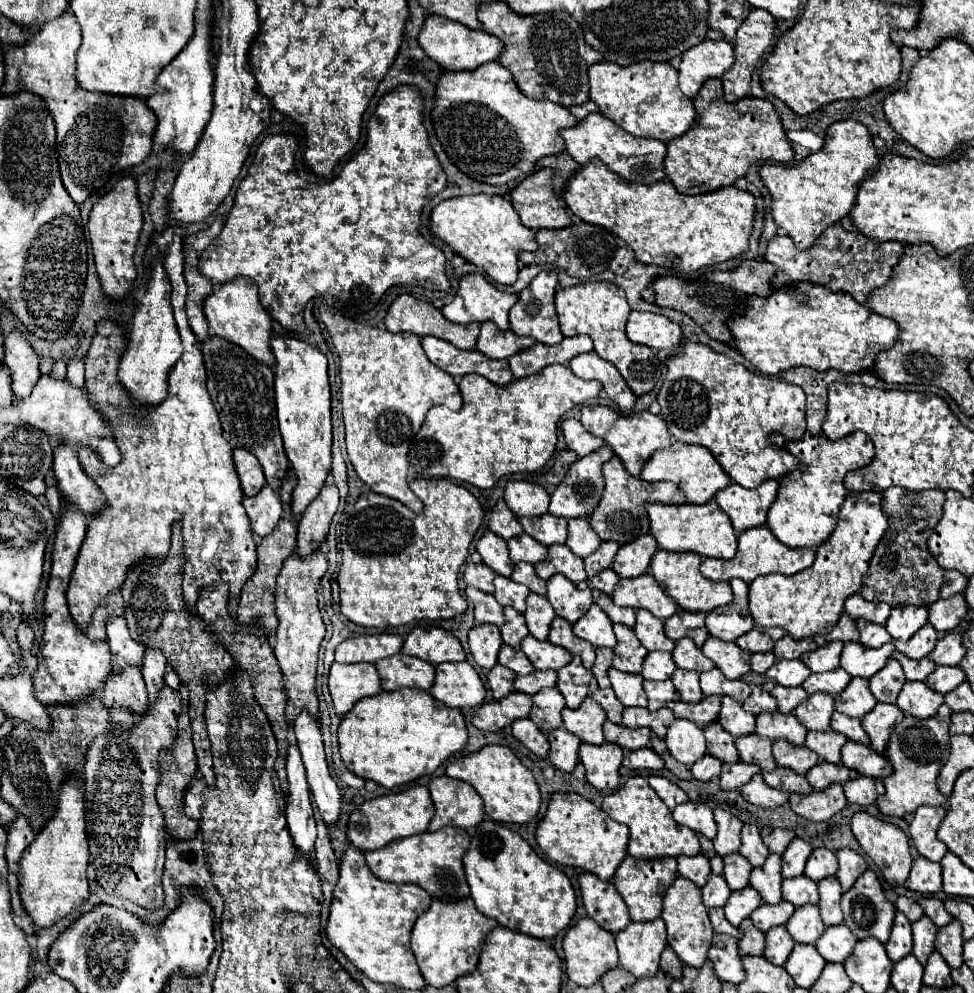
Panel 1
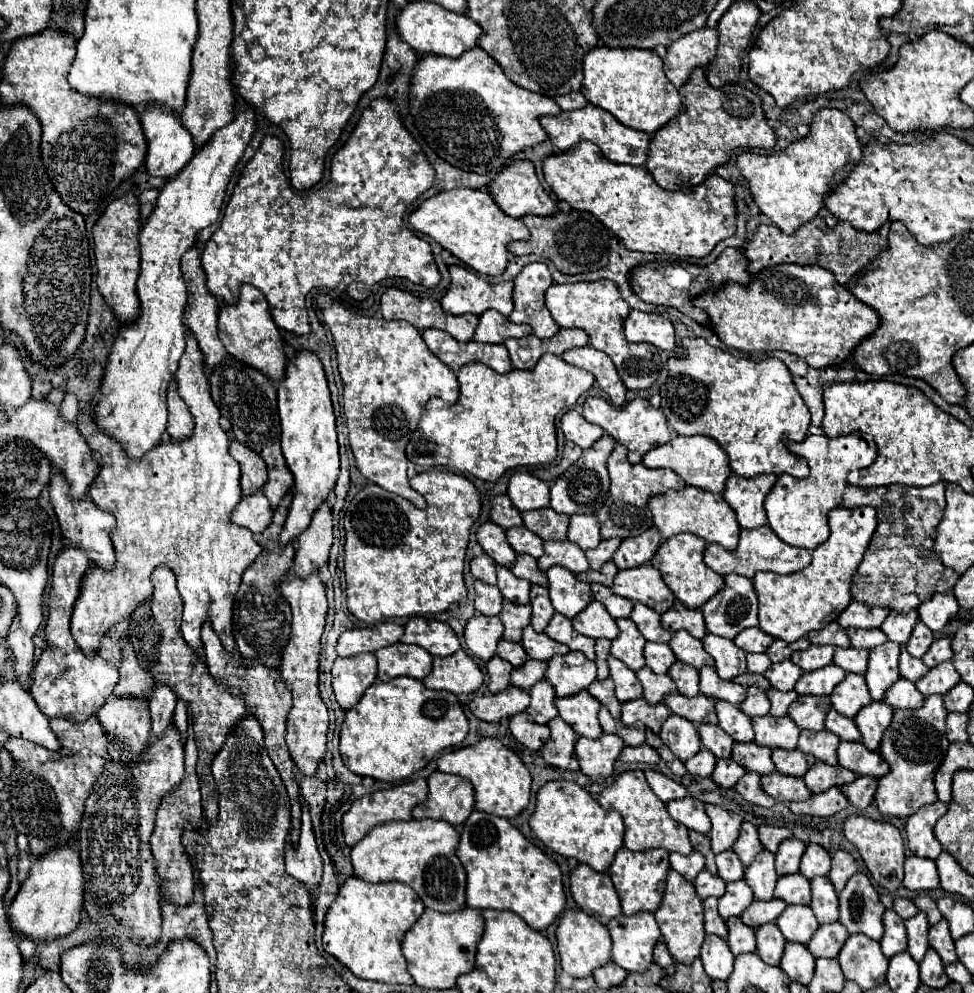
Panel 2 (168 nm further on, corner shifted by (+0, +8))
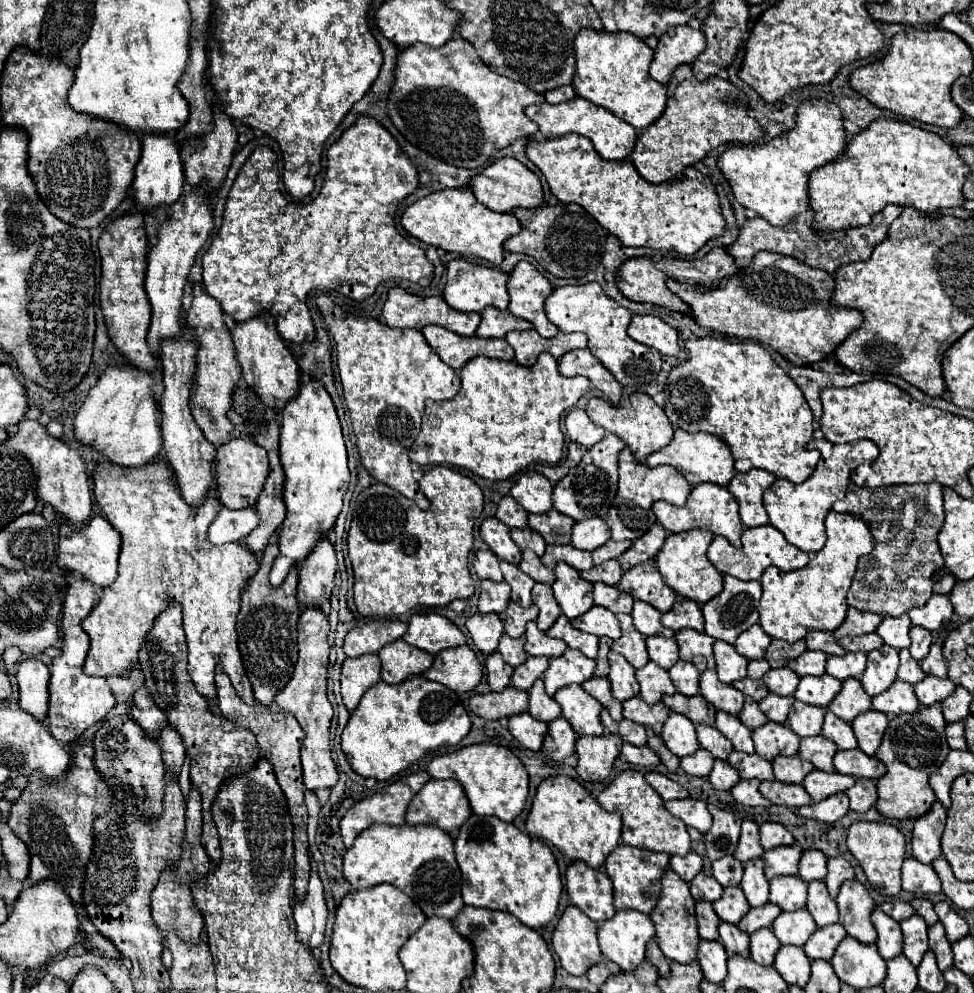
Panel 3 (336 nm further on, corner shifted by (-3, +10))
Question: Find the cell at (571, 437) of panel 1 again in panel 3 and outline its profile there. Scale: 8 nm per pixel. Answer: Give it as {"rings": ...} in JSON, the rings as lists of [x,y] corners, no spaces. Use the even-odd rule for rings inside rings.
{"rings":[[[585,409],[569,411],[567,417],[565,417],[565,429],[567,429],[571,441],[575,441],[575,443],[579,443],[579,445],[583,445],[587,449],[591,449],[595,443],[599,443],[607,433],[603,427],[595,425],[587,417]]]}

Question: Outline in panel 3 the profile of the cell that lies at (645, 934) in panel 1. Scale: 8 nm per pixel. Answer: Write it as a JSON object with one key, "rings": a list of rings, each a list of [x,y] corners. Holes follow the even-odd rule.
{"rings":[[[617,911],[613,919],[599,923],[597,937],[599,937],[601,953],[609,961],[617,963],[621,971],[633,971],[645,961],[645,945],[651,937],[655,937],[655,929],[653,929],[653,921],[649,919],[649,915],[643,915],[639,911]]]}

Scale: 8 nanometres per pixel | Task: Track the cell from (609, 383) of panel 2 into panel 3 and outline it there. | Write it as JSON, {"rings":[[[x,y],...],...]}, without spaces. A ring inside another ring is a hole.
{"rings":[[[573,349],[559,359],[559,373],[563,377],[583,375],[591,381],[591,385],[603,391],[611,403],[619,403],[621,399],[621,385],[617,379],[587,351],[587,349]]]}

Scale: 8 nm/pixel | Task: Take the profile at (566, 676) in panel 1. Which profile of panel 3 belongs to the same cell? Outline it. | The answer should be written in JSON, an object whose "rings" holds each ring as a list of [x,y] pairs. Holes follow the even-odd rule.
{"rings":[[[567,649],[561,657],[549,659],[549,667],[543,673],[545,691],[547,695],[553,695],[557,689],[571,685],[571,683],[583,683],[593,677],[595,661],[589,657],[583,657],[577,649]]]}

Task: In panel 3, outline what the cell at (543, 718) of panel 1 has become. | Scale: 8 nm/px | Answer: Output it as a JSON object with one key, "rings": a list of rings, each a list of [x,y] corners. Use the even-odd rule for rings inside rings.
{"rings":[[[535,681],[535,685],[529,691],[529,715],[539,721],[553,721],[561,715],[561,707],[553,697],[549,697],[543,689],[543,681]]]}

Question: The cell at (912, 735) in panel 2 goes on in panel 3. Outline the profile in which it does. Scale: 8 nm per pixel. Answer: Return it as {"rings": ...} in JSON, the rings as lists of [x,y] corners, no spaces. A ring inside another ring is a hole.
{"rings":[[[941,705],[919,707],[911,715],[897,715],[889,721],[883,743],[875,757],[885,763],[887,773],[877,779],[877,811],[889,819],[919,819],[935,803],[935,793],[929,785],[929,777],[945,761],[949,745],[945,739],[945,719]]]}

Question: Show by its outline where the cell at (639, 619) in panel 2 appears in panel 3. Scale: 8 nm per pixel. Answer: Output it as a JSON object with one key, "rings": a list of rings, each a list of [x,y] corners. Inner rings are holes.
{"rings":[[[639,599],[635,601],[631,617],[635,621],[637,631],[643,633],[643,635],[647,635],[647,637],[651,637],[651,635],[667,635],[667,637],[673,637],[675,635],[671,629],[667,629],[667,627],[661,625],[661,621],[659,621],[661,619],[661,613],[655,607],[651,607],[649,603],[645,603],[645,601],[639,601]]]}

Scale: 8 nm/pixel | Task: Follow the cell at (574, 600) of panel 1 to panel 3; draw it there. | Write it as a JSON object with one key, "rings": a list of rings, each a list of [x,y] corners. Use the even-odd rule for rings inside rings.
{"rings":[[[557,563],[555,577],[555,599],[569,619],[579,617],[593,607],[593,585],[581,579],[577,569],[567,563]]]}

